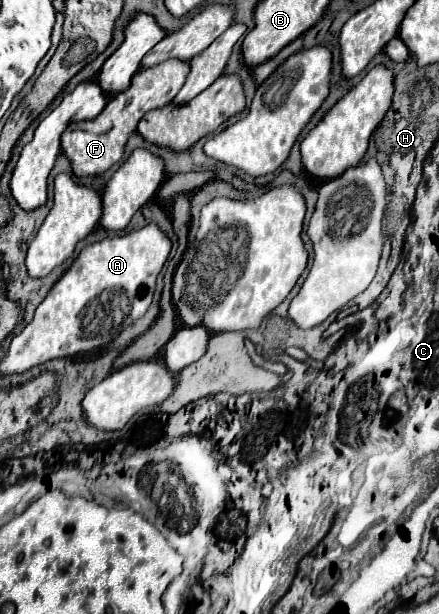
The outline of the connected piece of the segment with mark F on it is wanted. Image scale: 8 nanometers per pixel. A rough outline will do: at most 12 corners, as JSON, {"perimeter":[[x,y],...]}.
{"perimeter":[[180,59],[138,69],[96,119],[68,125],[60,147],[76,177],[122,159],[148,111],[182,89]]}

